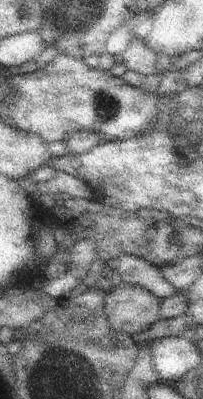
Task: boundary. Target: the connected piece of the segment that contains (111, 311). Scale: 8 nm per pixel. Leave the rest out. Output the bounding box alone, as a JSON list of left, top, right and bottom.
[105,282,162,337]

